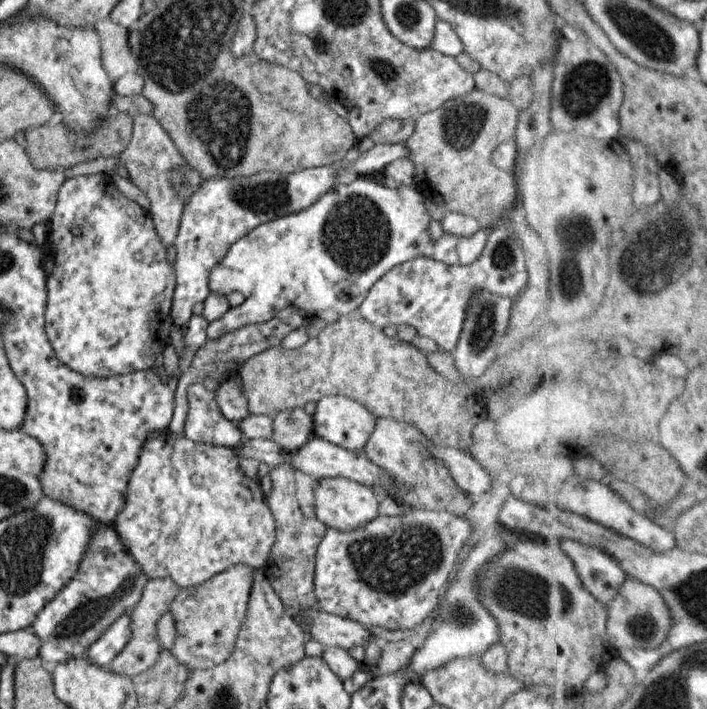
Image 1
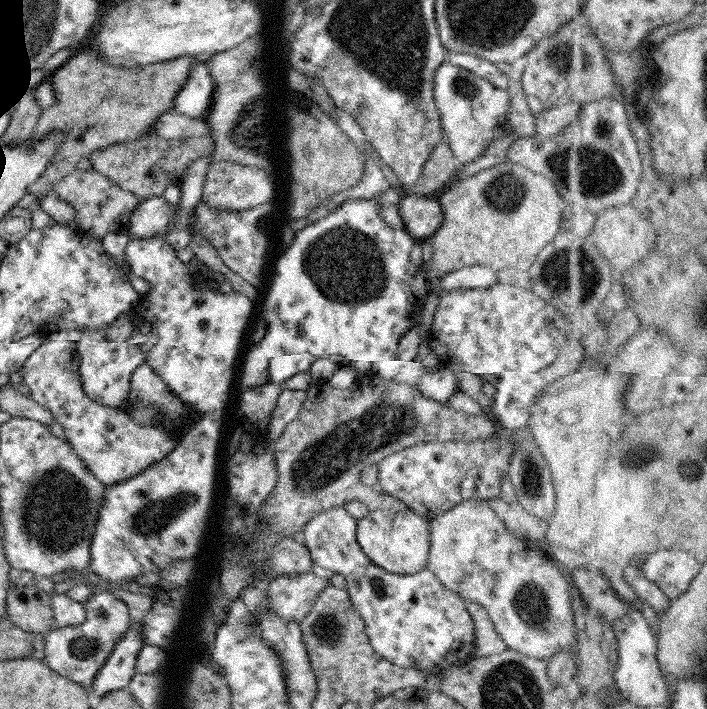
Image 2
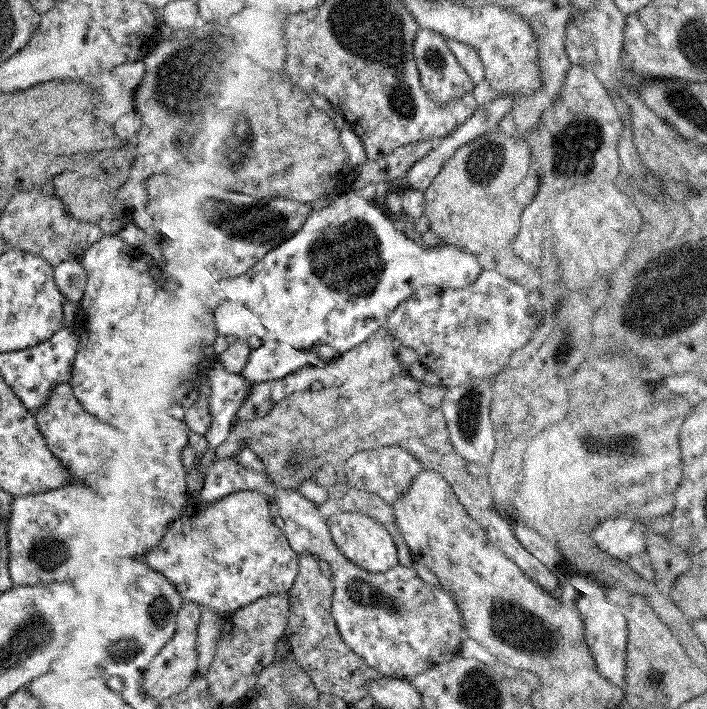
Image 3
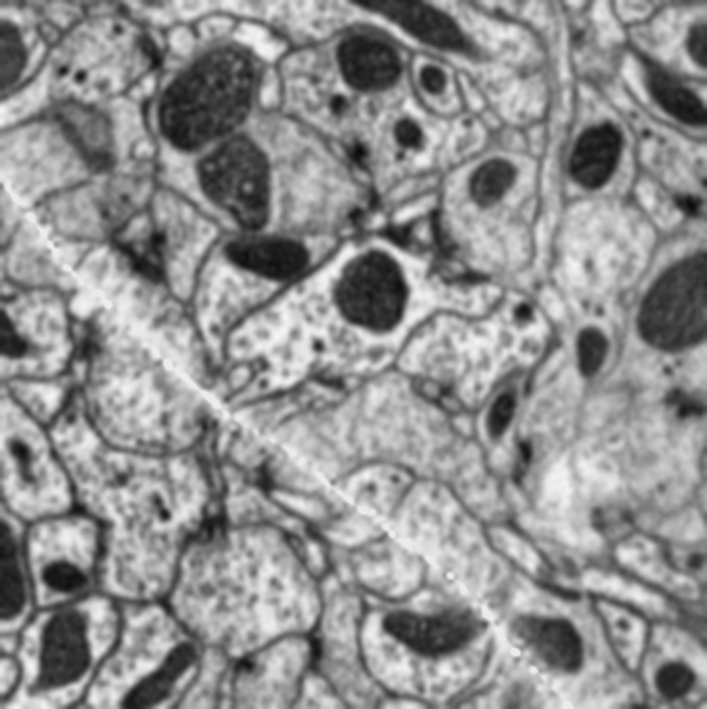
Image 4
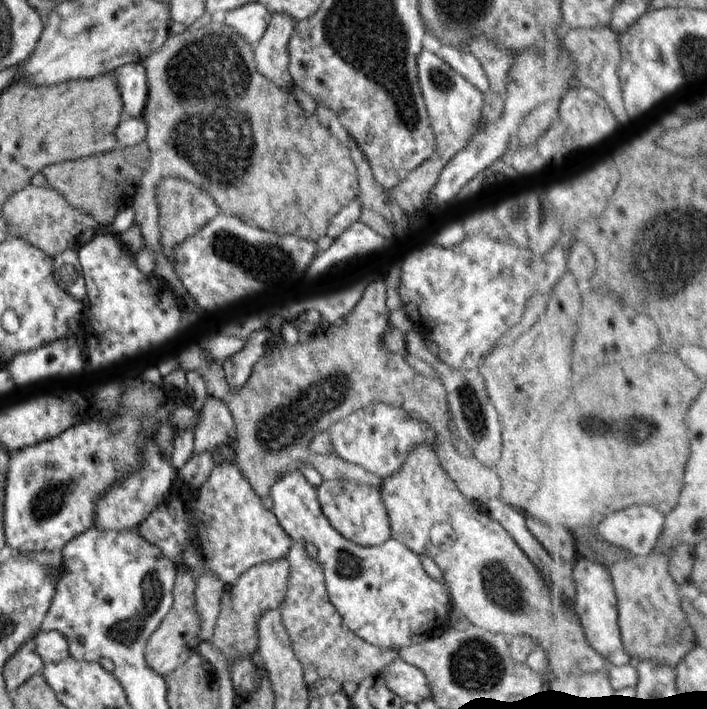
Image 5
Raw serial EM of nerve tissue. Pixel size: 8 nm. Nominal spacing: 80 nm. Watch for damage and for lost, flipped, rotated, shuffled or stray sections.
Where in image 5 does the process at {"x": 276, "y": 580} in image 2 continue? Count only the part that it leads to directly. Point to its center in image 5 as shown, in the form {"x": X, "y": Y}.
{"x": 263, "y": 587}

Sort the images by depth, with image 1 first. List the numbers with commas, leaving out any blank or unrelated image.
1, 4, 3, 5, 2

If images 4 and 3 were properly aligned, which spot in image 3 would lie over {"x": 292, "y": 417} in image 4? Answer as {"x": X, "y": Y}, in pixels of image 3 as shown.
{"x": 288, "y": 397}

